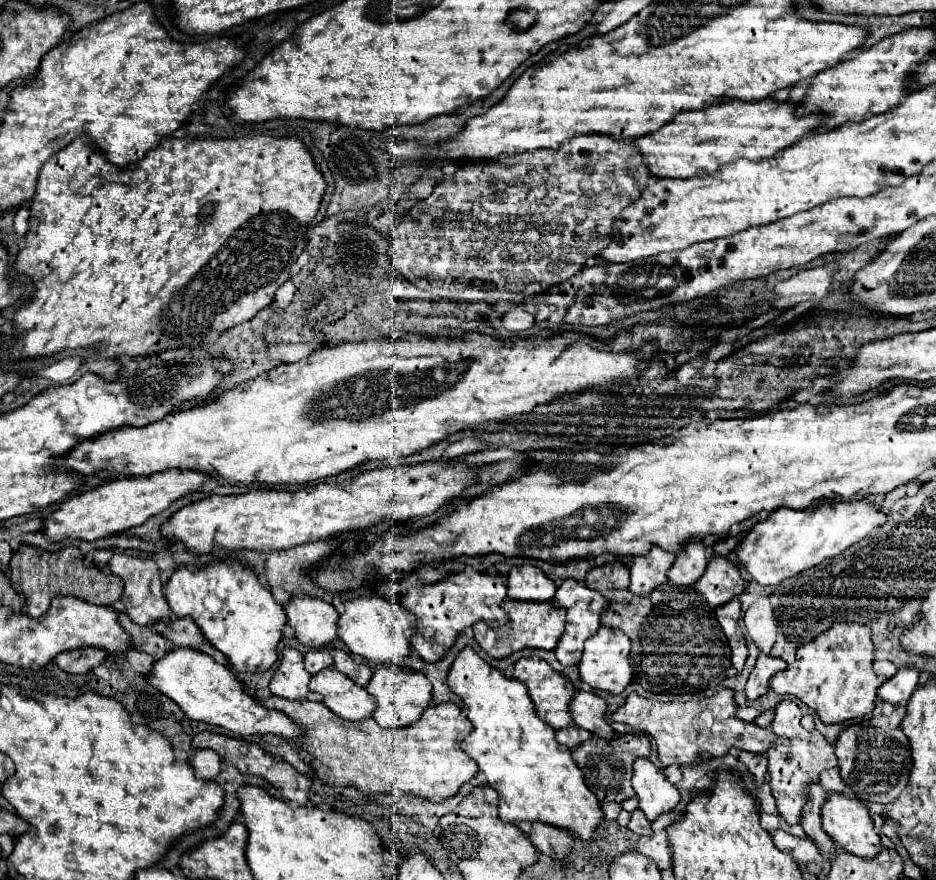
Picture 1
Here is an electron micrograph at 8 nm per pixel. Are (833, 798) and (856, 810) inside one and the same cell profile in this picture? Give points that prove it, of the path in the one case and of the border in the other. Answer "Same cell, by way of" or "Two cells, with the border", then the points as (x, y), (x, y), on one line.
Same cell, by way of (845, 804)

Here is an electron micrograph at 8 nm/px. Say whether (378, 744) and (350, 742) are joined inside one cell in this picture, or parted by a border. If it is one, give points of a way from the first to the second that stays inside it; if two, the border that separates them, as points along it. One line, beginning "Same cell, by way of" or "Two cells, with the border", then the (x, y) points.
Same cell, by way of (363, 740)

